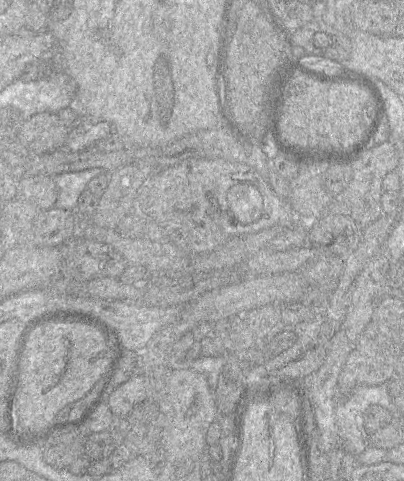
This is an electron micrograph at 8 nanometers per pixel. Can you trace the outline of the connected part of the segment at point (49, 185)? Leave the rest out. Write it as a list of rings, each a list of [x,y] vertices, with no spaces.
[[[51,176],[24,177],[19,181],[17,199],[33,202],[41,210],[55,207],[57,198],[58,188]]]

